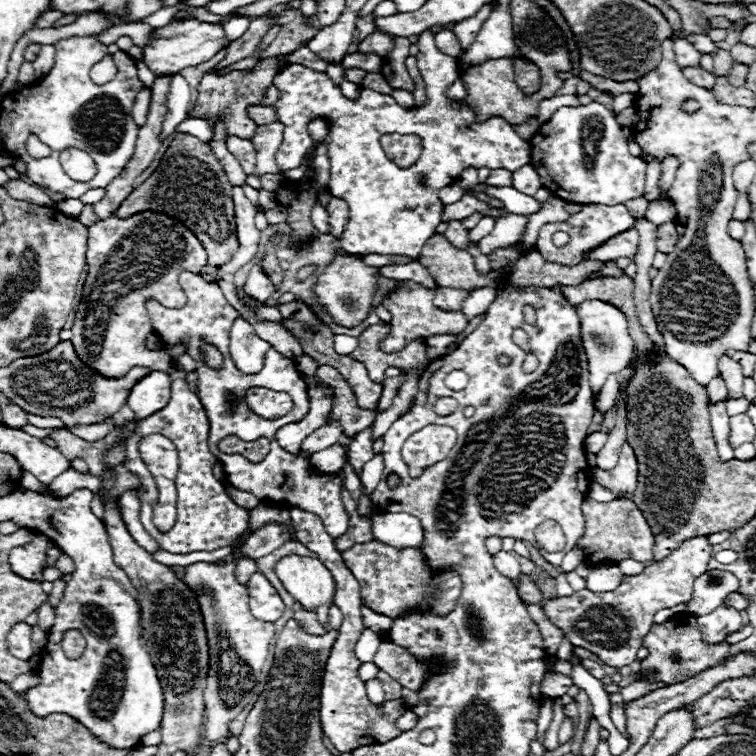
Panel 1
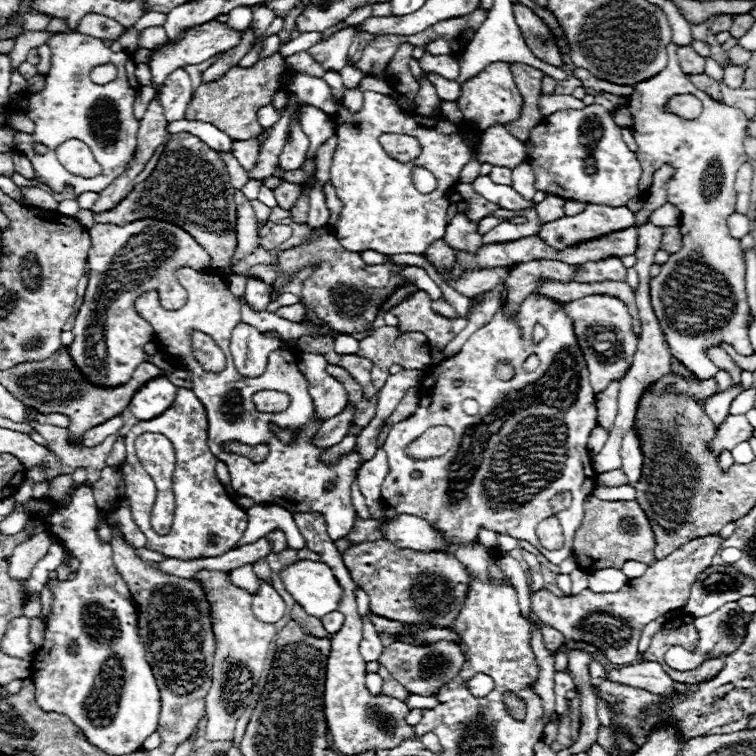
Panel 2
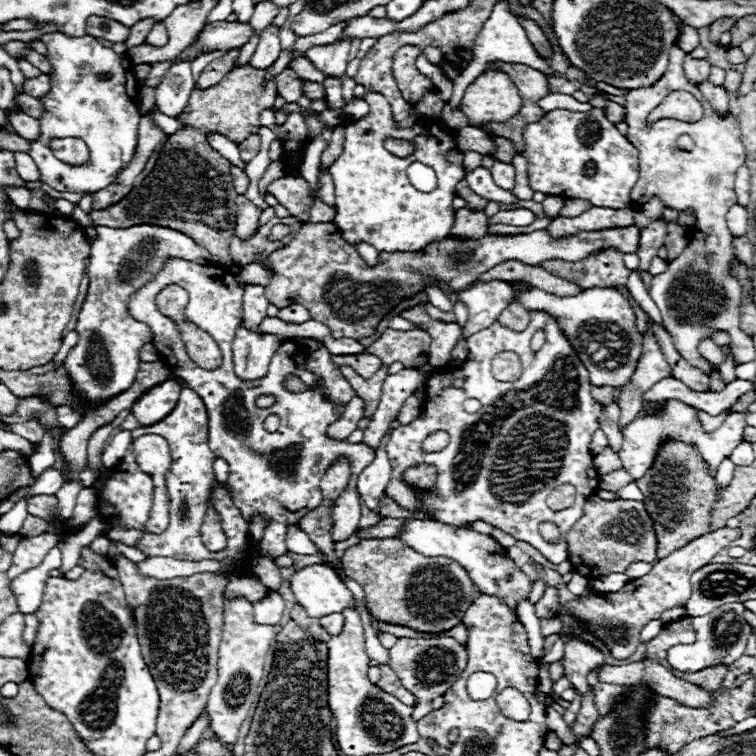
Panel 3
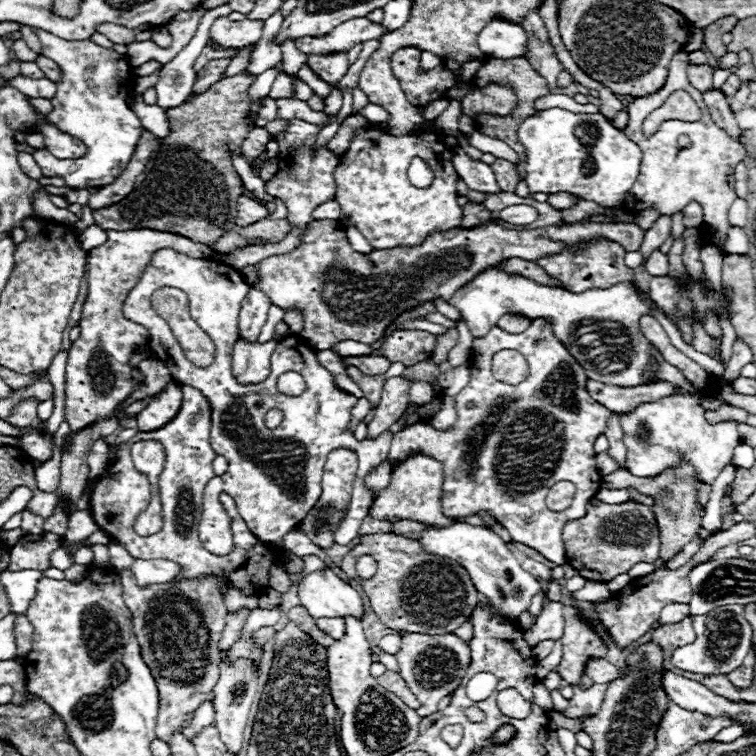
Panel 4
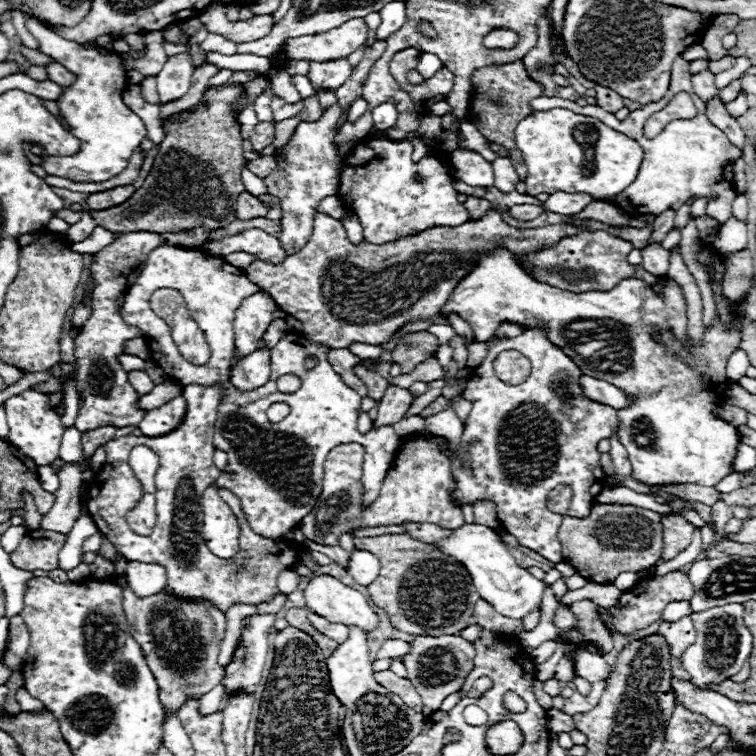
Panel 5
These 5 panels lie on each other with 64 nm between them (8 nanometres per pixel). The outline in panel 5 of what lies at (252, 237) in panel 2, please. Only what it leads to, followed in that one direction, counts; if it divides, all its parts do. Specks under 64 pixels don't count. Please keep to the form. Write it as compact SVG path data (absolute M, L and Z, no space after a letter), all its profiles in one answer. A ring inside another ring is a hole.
M242 192L236 200L236 218L240 220L248 220L248 218L258 218L258 216L266 216L266 206L252 196L250 192Z

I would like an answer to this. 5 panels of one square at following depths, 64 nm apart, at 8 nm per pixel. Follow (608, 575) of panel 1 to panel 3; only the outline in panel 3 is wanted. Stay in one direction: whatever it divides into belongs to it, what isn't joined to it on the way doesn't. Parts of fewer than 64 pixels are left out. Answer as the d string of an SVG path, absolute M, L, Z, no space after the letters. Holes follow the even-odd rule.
M618 572L618 574L610 574L610 576L602 576L602 578L592 578L590 580L594 584L594 588L598 588L600 592L618 592L626 582L628 576Z

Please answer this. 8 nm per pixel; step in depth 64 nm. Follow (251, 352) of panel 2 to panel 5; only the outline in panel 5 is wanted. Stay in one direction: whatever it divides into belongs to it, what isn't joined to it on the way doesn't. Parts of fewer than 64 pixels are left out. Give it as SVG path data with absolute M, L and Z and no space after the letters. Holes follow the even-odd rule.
M262 348L240 360L232 370L230 380L240 392L248 392L264 386L268 378L270 378L270 350Z

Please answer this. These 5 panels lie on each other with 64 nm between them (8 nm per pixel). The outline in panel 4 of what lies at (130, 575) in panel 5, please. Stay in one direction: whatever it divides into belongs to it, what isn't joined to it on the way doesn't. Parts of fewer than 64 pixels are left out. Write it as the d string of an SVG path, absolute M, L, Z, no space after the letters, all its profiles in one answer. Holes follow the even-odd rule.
M134 560L130 570L136 578L136 584L144 588L148 584L170 582L180 570L180 566L172 564L170 560Z

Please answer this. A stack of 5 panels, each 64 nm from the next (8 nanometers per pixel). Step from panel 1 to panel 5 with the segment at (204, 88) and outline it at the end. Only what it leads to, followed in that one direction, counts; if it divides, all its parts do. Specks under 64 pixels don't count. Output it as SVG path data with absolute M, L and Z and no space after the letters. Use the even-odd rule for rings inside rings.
M232 84L226 88L222 88L222 86L212 88L204 94L204 100L208 102L206 108L198 108L182 124L166 124L166 128L164 128L166 136L158 146L158 156L154 160L154 166L148 174L148 178L144 180L144 184L124 204L108 208L108 210L90 212L96 226L102 226L110 232L132 232L132 230L176 232L176 230L194 228L194 226L206 226L206 228L216 230L216 228L222 228L222 226L234 222L236 196L244 190L244 184L240 178L242 136L240 136L238 118L232 110L232 102L238 96L240 96L240 84Z

